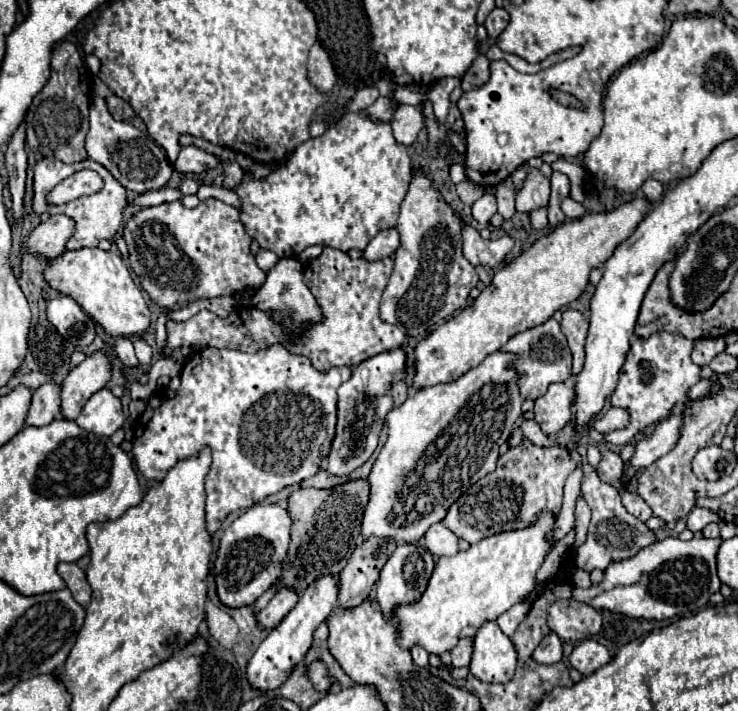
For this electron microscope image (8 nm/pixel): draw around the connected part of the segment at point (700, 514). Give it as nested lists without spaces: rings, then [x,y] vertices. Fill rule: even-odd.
[[[694,507],[692,513],[688,515],[688,521],[686,523],[688,523],[688,529],[696,533],[696,531],[702,531],[712,521],[720,521],[720,517],[714,511],[704,509],[704,507]]]

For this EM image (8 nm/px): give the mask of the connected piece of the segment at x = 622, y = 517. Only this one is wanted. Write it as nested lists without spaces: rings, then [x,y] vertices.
[[[584,459],[584,479],[582,479],[582,497],[588,503],[588,507],[592,509],[592,519],[588,525],[588,539],[576,549],[576,567],[584,569],[584,571],[592,571],[592,569],[600,569],[604,571],[610,563],[616,563],[620,559],[628,559],[632,555],[636,555],[638,551],[642,551],[644,547],[650,547],[656,541],[656,533],[640,519],[634,519],[622,505],[620,501],[620,491],[602,483],[594,471],[594,467],[590,467],[590,463]]]

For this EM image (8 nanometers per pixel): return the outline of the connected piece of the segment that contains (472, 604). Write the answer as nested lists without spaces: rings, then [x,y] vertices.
[[[540,511],[532,527],[490,535],[468,551],[458,551],[452,557],[440,557],[432,579],[420,601],[408,607],[398,607],[398,643],[404,649],[422,645],[428,653],[442,655],[460,639],[476,635],[486,621],[496,621],[512,605],[522,603],[536,587],[536,573],[544,563],[554,539],[546,539],[556,527],[556,515]]]

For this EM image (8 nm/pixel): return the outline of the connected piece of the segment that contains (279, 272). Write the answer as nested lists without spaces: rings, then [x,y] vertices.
[[[278,259],[276,267],[266,275],[264,285],[256,291],[256,295],[252,297],[252,305],[264,311],[270,311],[288,331],[288,337],[292,339],[292,333],[298,333],[300,323],[302,321],[320,321],[322,313],[320,307],[314,299],[314,295],[310,293],[310,289],[306,287],[304,279],[302,279],[302,263],[298,259]]]

